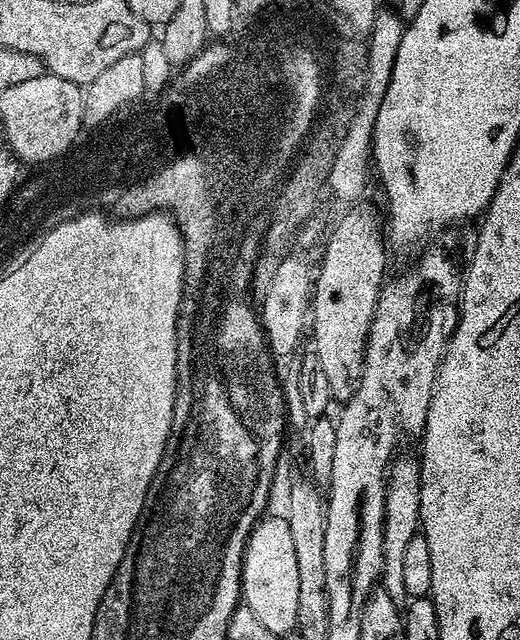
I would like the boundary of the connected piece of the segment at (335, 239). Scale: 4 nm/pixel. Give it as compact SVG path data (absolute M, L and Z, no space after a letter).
M349 207L349 212L333 226L324 244L320 269L315 269L314 283L311 285L310 352L326 373L326 383L336 402L350 399L360 380L370 322L386 280L386 236L382 231L381 217L379 220L370 209L360 207Z

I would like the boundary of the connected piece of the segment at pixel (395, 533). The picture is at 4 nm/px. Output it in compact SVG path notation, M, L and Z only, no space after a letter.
M403 454L397 455L388 465L388 485L384 491L384 529L382 530L382 591L390 594L397 606L407 605L410 597L404 585L405 573L402 557L410 538L420 532L420 465Z

